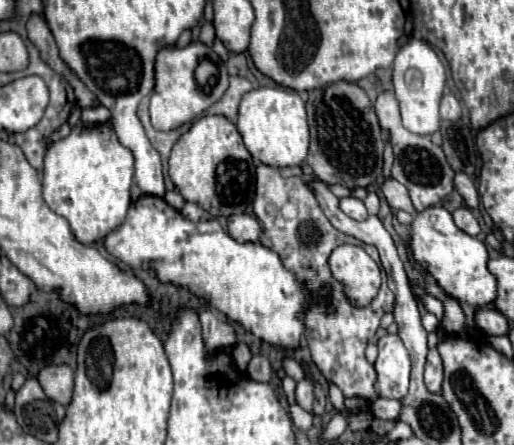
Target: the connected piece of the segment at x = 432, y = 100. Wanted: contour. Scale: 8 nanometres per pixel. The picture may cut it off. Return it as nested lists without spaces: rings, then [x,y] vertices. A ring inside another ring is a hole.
[[[412,38],[406,46],[402,46],[394,58],[394,90],[396,98],[400,102],[400,112],[402,112],[402,122],[410,132],[416,134],[432,134],[438,130],[440,124],[440,98],[444,92],[446,84],[446,74],[440,58],[436,52],[422,40]]]

